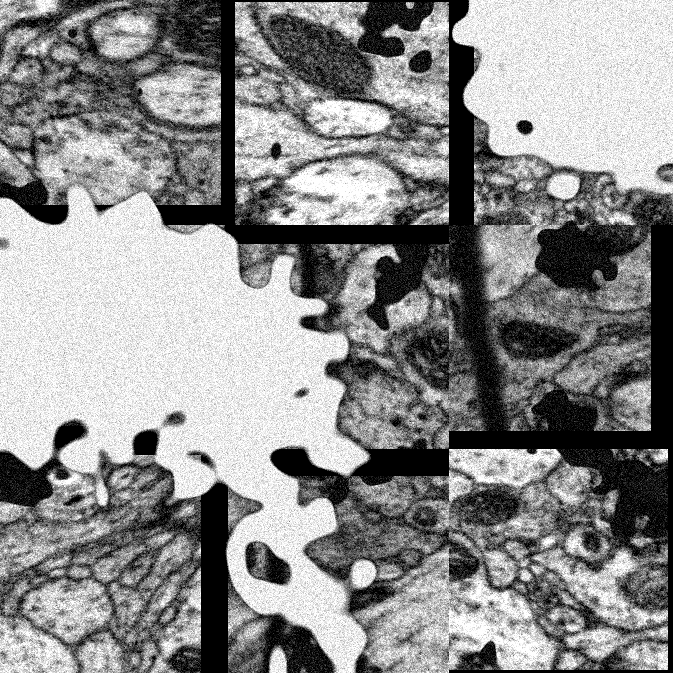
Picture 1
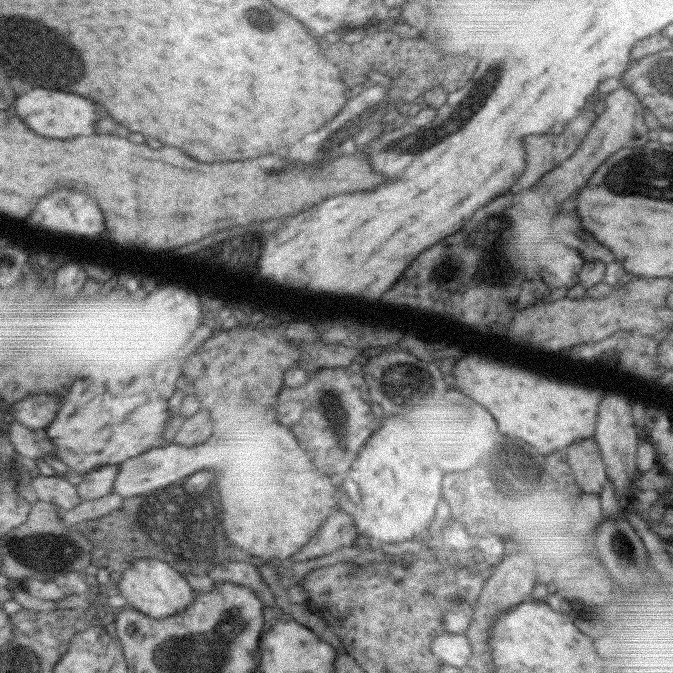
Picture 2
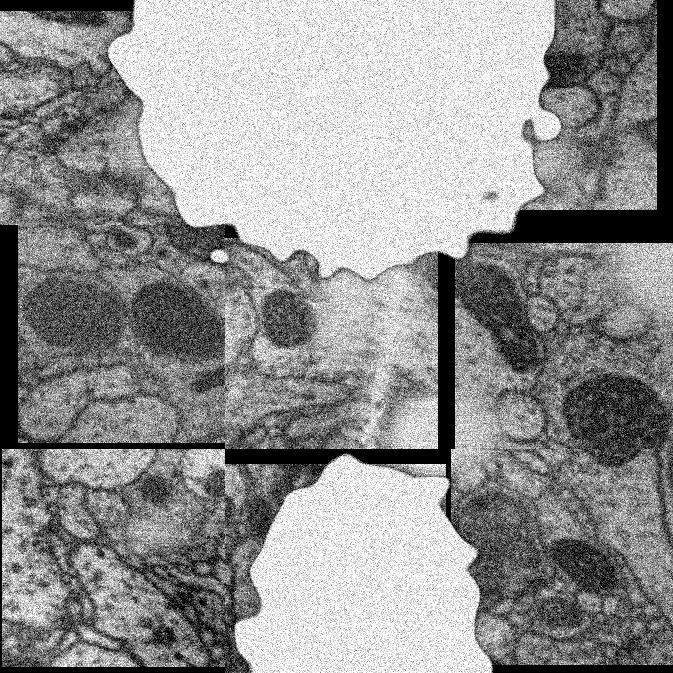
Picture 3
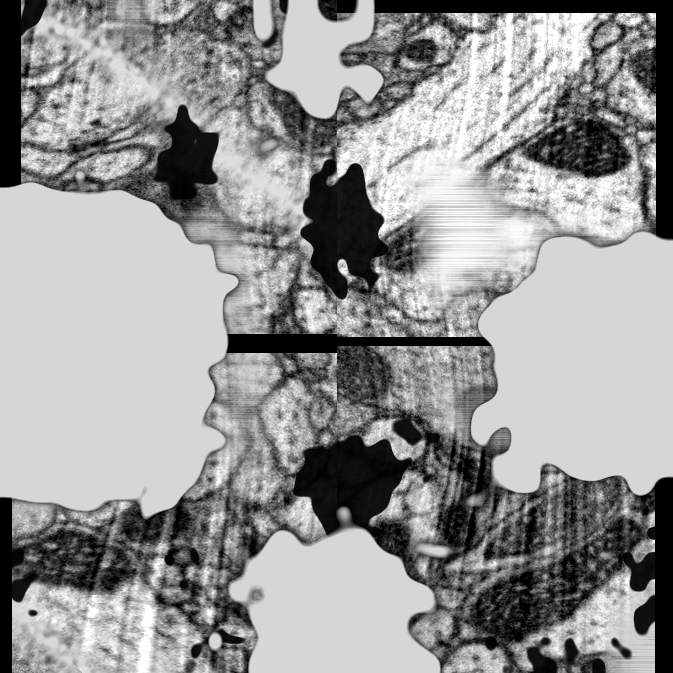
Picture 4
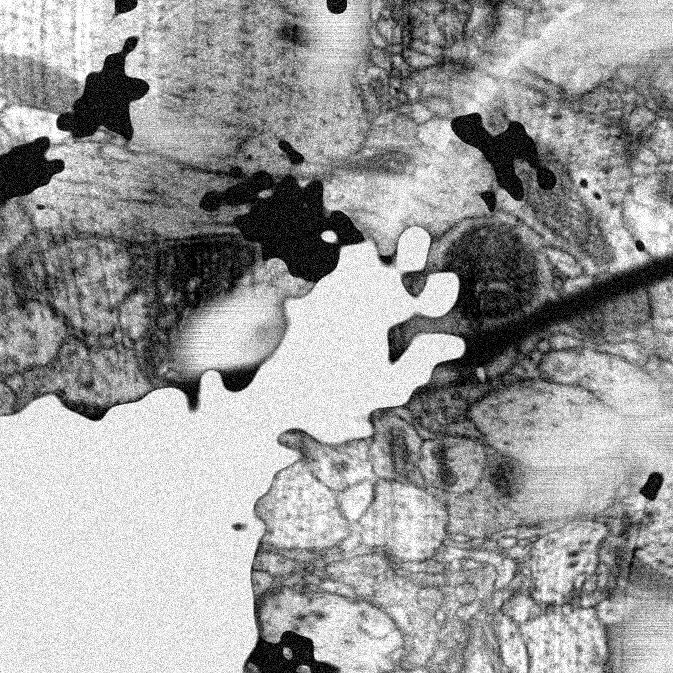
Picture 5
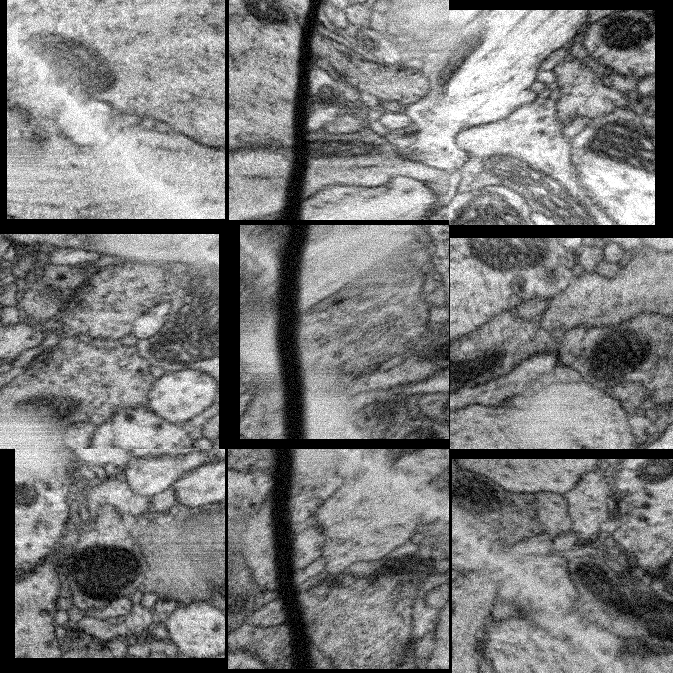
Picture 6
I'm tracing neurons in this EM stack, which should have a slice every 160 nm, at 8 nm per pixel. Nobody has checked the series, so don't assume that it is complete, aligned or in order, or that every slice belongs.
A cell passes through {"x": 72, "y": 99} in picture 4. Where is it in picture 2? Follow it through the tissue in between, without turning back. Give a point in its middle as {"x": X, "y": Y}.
{"x": 107, "y": 418}

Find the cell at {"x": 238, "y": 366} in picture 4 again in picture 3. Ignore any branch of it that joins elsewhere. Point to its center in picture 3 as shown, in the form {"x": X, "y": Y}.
{"x": 47, "y": 414}

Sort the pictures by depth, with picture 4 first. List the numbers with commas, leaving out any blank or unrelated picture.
4, 1, 2, 6, 5, 3

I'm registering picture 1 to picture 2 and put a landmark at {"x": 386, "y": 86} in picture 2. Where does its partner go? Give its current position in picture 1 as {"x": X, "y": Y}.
{"x": 364, "y": 538}

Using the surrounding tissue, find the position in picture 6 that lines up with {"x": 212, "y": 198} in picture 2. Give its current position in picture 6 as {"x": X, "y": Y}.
{"x": 244, "y": 177}

